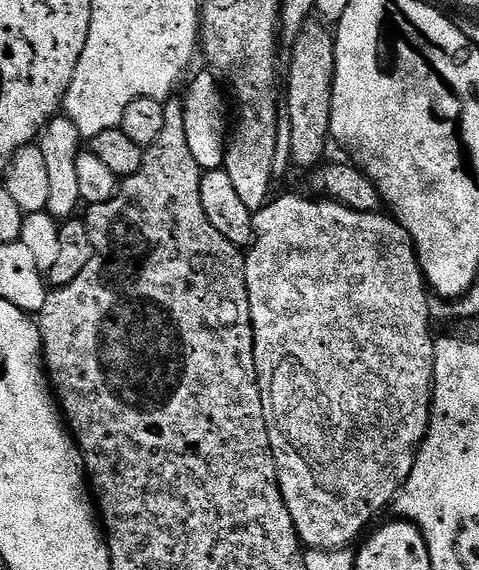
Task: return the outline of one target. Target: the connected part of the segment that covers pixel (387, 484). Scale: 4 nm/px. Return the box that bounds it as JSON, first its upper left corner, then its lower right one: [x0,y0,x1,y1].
[245,196,435,552]

